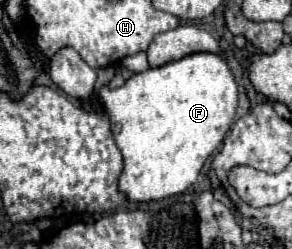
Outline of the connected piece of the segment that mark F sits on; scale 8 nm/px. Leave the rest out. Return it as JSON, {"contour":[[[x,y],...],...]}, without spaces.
{"contour":[[[194,53],[180,61],[134,73],[122,87],[102,87],[98,95],[110,113],[114,141],[124,157],[124,169],[118,177],[118,191],[132,203],[160,201],[186,191],[198,179],[206,159],[224,141],[238,105],[238,85],[234,75],[224,57],[214,53]]]}

